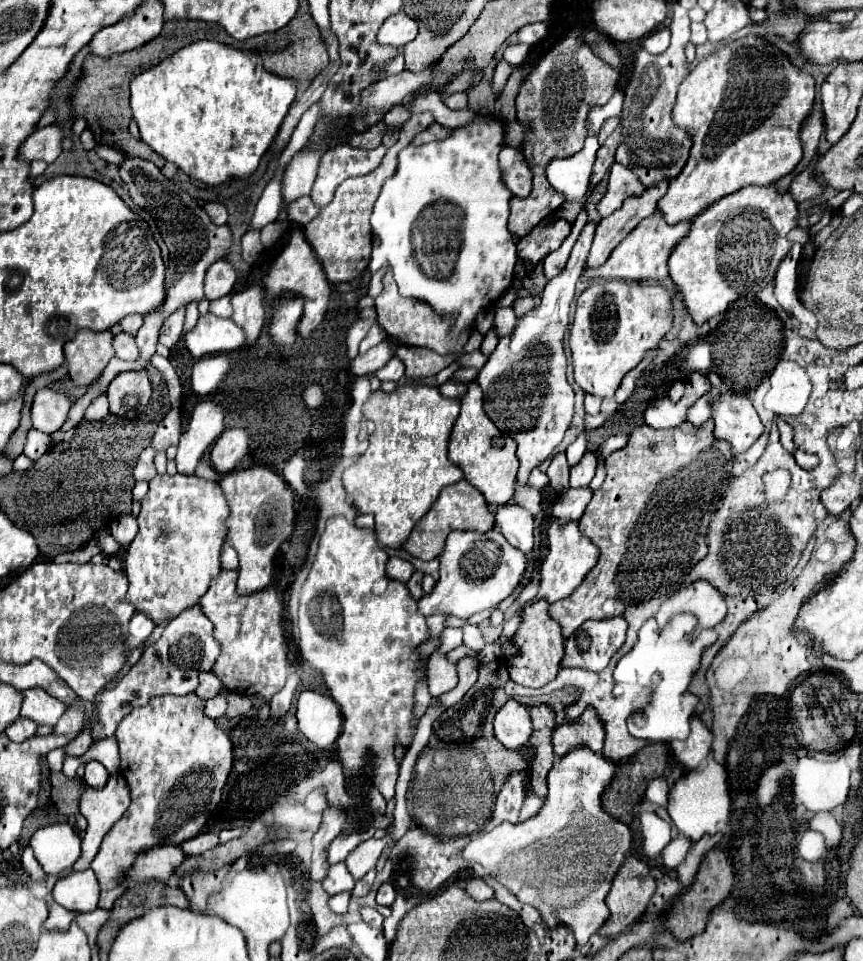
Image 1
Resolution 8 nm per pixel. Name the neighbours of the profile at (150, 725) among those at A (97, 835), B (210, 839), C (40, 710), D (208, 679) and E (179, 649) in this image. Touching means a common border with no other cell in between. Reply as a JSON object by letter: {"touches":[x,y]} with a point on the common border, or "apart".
{"A":{"touches":[119,819]},"B":{"touches":[191,837]},"C":"apart","D":{"touches":[198,696]},"E":{"touches":[148,702]}}

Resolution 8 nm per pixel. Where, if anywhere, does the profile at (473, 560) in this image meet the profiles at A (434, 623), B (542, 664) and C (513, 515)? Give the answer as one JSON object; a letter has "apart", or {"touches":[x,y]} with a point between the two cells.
{"A":{"touches":[437,614]},"B":"apart","C":{"touches":[509,542]}}

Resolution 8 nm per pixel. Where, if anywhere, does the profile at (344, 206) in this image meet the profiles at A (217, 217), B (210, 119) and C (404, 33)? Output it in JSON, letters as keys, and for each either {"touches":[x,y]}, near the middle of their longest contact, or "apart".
{"A":"apart","B":"apart","C":"apart"}

